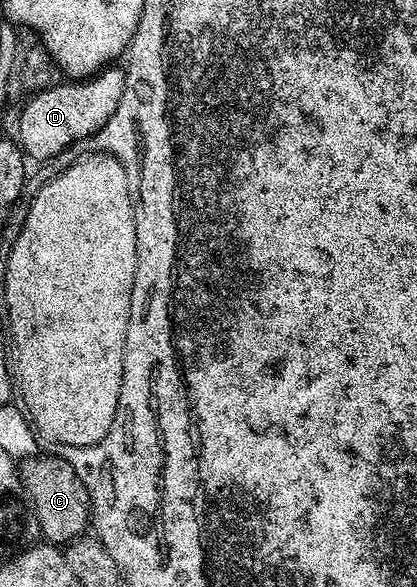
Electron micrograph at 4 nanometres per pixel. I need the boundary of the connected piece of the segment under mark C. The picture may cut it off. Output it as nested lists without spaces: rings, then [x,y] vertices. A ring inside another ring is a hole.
[[[38,452],[20,463],[21,487],[31,507],[35,526],[45,533],[44,541],[49,544],[68,544],[86,533],[91,522],[91,507],[87,488],[75,476],[71,464],[56,453]]]

